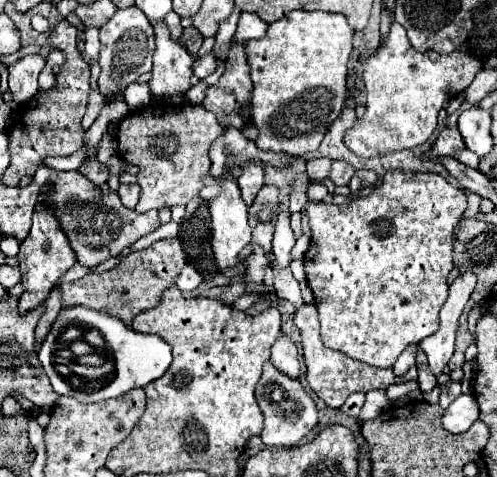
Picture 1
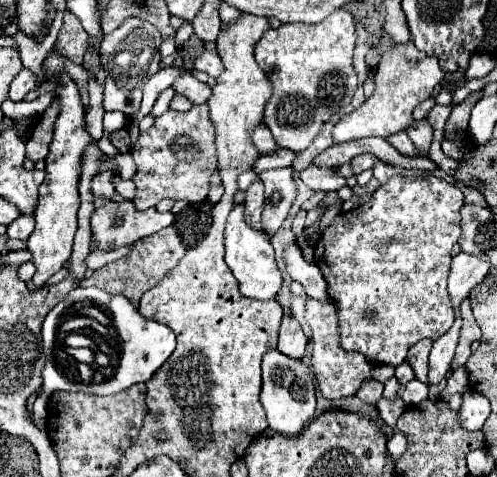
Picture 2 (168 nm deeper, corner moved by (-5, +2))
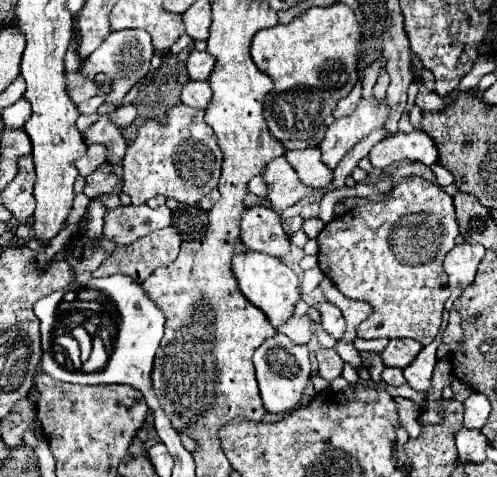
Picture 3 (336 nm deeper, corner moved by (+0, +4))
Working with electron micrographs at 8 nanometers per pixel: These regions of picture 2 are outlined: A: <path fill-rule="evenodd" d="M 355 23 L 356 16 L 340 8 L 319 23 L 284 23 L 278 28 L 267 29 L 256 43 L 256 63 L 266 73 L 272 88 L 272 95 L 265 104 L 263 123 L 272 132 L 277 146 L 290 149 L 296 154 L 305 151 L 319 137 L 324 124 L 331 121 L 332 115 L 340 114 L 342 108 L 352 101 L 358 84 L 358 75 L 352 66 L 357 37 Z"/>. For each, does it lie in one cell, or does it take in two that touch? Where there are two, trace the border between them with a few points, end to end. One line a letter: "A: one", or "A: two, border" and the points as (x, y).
A: one

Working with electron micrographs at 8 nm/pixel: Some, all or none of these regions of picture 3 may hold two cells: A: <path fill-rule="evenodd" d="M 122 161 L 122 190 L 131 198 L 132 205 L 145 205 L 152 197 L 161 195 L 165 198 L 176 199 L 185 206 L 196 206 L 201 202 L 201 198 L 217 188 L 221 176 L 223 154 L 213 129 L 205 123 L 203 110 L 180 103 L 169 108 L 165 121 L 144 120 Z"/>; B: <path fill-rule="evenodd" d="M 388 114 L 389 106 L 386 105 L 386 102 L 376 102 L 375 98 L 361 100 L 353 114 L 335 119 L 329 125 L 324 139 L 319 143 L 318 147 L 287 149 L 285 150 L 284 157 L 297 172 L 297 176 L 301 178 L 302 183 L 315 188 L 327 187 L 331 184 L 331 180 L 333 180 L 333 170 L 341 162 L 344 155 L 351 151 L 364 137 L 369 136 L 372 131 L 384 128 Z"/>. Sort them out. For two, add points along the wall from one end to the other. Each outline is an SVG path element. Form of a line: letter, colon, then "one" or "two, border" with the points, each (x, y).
A: one
B: two, border (318, 146), (320, 160), (332, 170)

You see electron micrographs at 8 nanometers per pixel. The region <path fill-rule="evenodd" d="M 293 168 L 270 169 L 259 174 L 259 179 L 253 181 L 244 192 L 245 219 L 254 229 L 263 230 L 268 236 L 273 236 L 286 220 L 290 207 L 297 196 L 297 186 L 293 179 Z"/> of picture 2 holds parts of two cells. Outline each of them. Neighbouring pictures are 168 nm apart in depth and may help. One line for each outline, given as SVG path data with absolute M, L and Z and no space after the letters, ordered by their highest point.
M293 168L270 169L259 174L265 187L265 200L261 213L263 232L273 236L286 220L297 196Z
M261 179L253 181L244 192L245 219L254 229L263 230L261 213L265 200L265 187Z

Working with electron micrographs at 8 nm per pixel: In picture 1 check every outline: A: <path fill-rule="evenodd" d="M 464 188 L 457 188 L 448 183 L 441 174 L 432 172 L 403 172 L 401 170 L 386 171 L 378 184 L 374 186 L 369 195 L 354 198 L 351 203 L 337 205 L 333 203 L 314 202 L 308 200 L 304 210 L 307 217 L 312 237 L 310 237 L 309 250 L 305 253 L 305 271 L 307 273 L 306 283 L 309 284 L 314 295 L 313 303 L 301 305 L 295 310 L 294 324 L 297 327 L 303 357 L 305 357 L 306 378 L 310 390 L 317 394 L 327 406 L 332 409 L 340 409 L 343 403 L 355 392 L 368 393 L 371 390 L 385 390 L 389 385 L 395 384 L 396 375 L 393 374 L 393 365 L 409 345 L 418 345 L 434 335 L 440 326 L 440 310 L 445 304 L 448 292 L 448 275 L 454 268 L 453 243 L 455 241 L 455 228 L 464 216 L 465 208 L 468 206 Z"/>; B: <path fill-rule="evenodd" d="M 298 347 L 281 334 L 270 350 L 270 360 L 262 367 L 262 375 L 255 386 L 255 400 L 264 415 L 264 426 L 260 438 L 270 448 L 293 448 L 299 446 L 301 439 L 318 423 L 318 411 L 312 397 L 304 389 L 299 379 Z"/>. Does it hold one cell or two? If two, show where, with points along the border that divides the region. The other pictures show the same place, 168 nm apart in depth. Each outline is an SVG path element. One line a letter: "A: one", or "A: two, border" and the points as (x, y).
A: two, border (314, 301), (320, 339), (326, 346), (368, 364), (391, 368)
B: two, border (270, 359), (277, 368), (288, 375), (298, 378)

